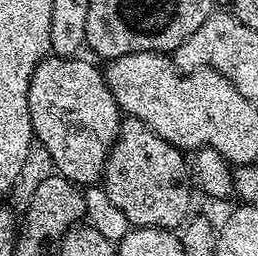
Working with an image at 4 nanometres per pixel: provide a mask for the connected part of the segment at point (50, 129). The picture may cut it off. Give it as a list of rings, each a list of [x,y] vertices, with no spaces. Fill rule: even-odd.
[[[45,57],[30,79],[28,102],[35,140],[56,164],[55,172],[76,185],[89,187],[103,178],[104,164],[120,134],[122,114],[106,83],[104,69],[80,60]]]

